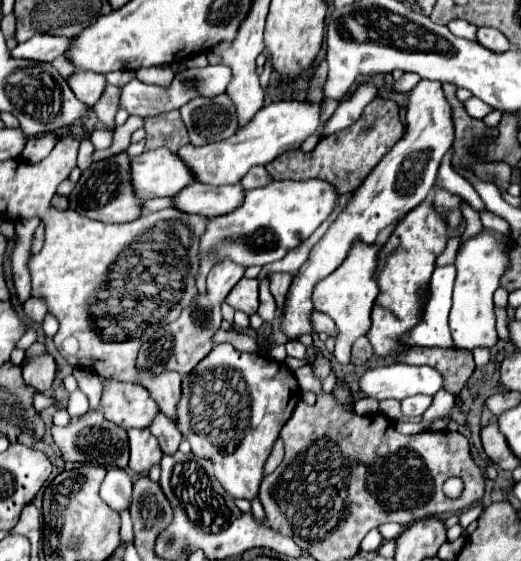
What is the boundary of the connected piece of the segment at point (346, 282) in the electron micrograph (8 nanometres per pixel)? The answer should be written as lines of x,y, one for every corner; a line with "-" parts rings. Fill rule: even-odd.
355,241
355,245
351,245
345,261
331,275
327,275
323,281
319,281
313,289
313,307
317,311
331,315
339,333
345,335
347,359
351,355
353,343
361,335
365,335
367,329
371,327
369,315
371,315
373,301
379,293
379,285
375,279
375,273
379,269
379,251
381,251
381,245
377,245
377,243
365,245
363,241

